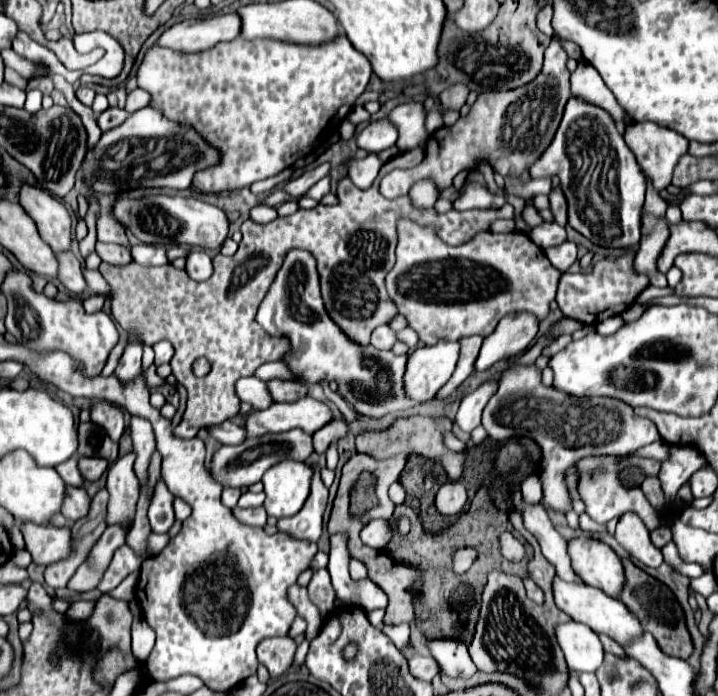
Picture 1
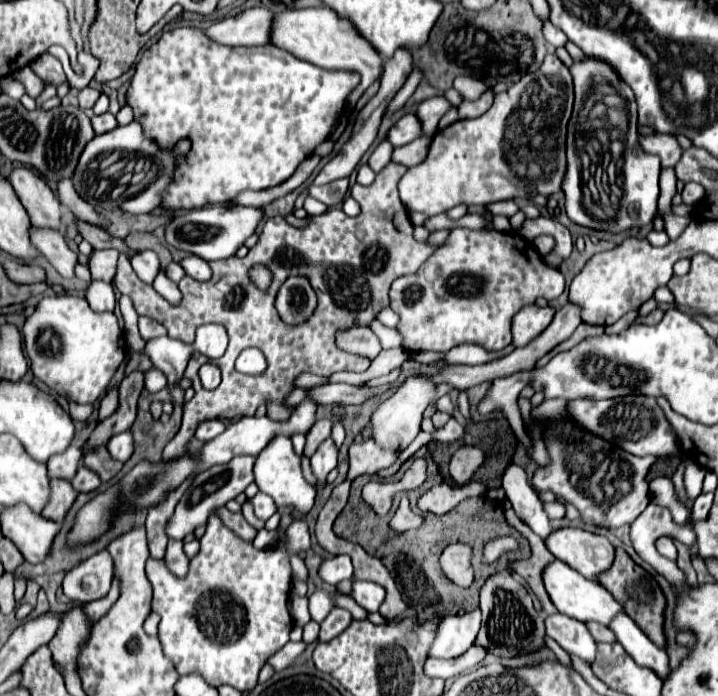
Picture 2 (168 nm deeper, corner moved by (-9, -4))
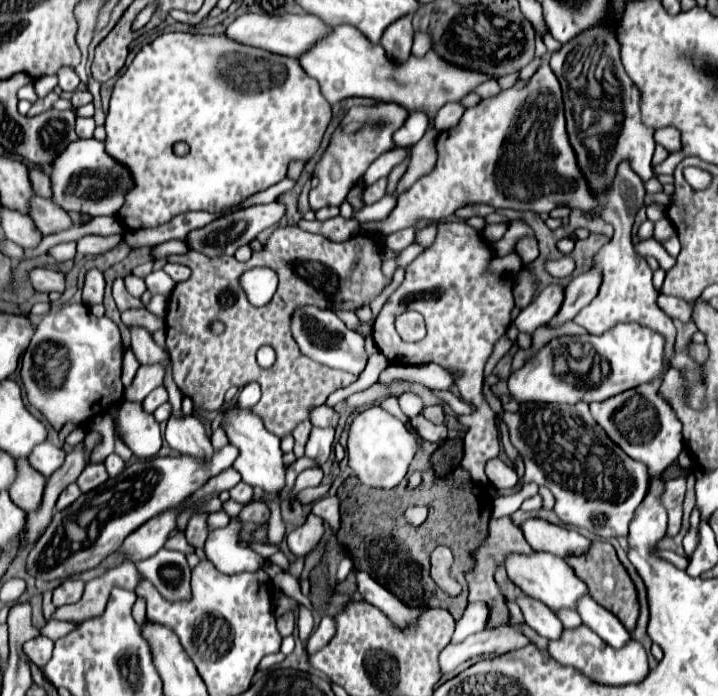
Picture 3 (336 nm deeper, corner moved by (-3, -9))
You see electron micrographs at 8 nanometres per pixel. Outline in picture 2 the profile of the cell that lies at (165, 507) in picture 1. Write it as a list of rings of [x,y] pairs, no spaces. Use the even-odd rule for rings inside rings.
[[[169,541],[167,543],[167,555],[163,557],[163,561],[167,563],[167,569],[171,573],[175,573],[179,579],[183,575],[187,575],[189,557],[183,553],[183,541]]]

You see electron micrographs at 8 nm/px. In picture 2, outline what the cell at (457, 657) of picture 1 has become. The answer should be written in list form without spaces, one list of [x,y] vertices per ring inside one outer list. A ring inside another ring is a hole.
[[[475,609],[471,613],[445,617],[445,621],[441,625],[443,627],[439,629],[439,635],[433,641],[429,655],[453,659],[457,655],[463,655],[467,651],[467,647],[471,647],[475,643],[475,637],[477,637],[479,625],[481,625],[481,611]]]

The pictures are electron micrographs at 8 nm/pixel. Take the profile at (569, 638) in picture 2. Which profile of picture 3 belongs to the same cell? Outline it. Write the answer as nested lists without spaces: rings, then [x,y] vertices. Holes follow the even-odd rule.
[[[521,596],[517,600],[517,604],[521,606],[521,612],[525,616],[525,622],[543,638],[547,640],[559,640],[563,636],[563,624],[561,620],[549,612],[549,608],[545,608],[545,604],[529,598],[529,596]]]

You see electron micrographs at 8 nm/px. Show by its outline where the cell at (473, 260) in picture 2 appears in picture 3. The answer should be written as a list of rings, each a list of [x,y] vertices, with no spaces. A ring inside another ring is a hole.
[[[439,222],[435,242],[407,266],[405,280],[389,296],[389,300],[385,302],[385,306],[381,308],[381,312],[373,324],[375,344],[387,356],[387,360],[391,364],[435,362],[435,364],[443,366],[445,370],[451,370],[451,368],[463,370],[463,376],[459,380],[455,380],[455,386],[459,386],[463,400],[471,402],[477,408],[477,412],[473,416],[469,416],[469,420],[467,418],[463,420],[463,426],[467,426],[467,432],[465,432],[465,458],[461,460],[461,466],[471,472],[471,478],[475,482],[485,484],[485,486],[489,484],[489,480],[485,476],[485,464],[489,462],[489,458],[495,458],[499,454],[499,430],[497,430],[495,412],[489,408],[489,404],[485,402],[485,398],[481,394],[483,368],[485,368],[487,360],[491,358],[495,344],[507,334],[507,328],[511,326],[511,310],[515,306],[511,280],[505,274],[491,272],[489,270],[491,260],[493,260],[493,252],[489,248],[487,240],[483,236],[479,236],[477,230],[473,230],[469,224],[465,224],[465,222]],[[405,310],[415,310],[425,316],[427,336],[421,342],[413,342],[413,344],[403,342],[401,336],[397,334],[395,318]]]

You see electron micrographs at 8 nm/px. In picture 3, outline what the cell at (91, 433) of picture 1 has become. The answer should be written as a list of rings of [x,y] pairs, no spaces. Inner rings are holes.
[[[89,464],[89,466],[81,472],[81,476],[77,478],[77,484],[79,484],[81,492],[89,492],[89,490],[101,486],[107,478],[109,478],[109,474],[107,474],[107,470],[105,470],[105,464]]]

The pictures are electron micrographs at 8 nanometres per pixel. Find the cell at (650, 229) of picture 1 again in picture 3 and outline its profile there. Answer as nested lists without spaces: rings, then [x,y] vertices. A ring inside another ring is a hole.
[[[659,294],[657,304],[659,304],[659,308],[661,308],[665,314],[669,314],[671,318],[679,318],[681,322],[691,320],[693,308],[691,308],[689,304],[685,304],[685,300],[681,300],[681,298],[673,298],[673,296]]]

